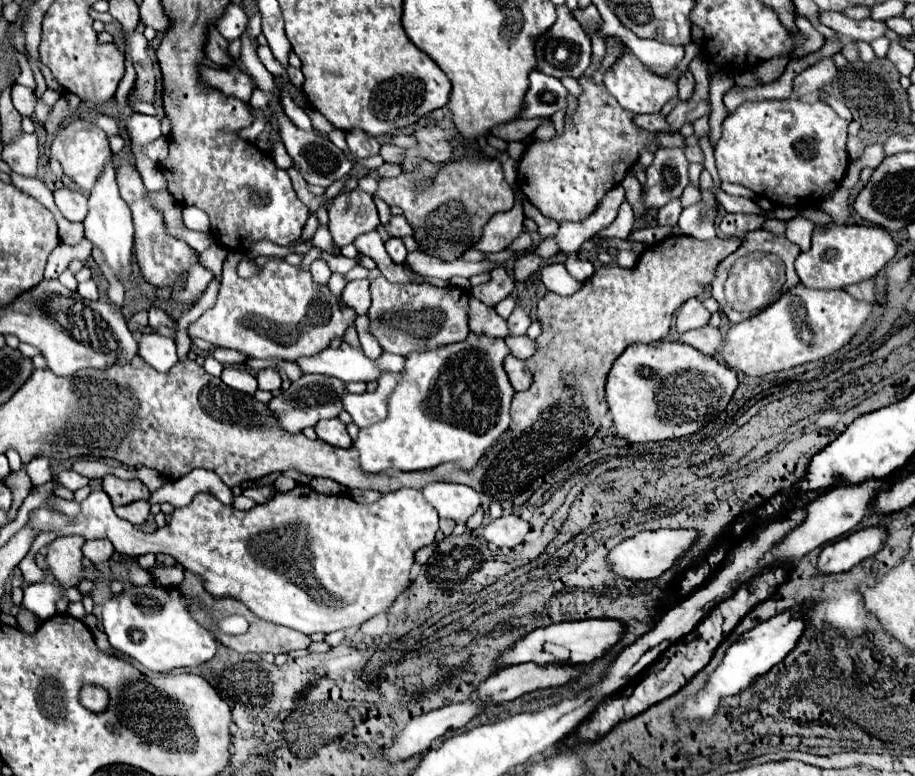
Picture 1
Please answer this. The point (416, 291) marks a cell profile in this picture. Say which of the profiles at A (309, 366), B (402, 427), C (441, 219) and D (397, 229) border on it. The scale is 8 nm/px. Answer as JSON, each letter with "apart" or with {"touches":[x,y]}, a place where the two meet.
{"A":{"touches":[394,353]},"B":{"touches":[439,345]},"C":"apart","D":"apart"}

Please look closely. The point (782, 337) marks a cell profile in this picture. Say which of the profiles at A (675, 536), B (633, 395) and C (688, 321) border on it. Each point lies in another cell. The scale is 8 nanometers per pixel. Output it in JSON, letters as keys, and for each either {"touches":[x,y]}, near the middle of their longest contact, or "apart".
{"A":"apart","B":{"touches":[731,367]},"C":"apart"}

